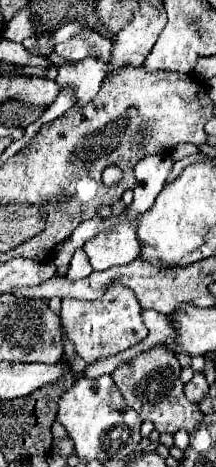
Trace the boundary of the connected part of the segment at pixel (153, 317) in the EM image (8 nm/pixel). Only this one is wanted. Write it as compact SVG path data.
M146 309L142 311L142 317L144 324L149 330L149 334L146 339L140 342L140 345L134 345L124 353L124 361L132 359L136 353L140 353L144 349L150 349L154 345L174 340L177 335L174 323L169 316L152 309Z

